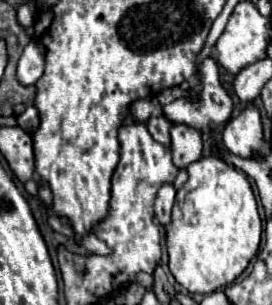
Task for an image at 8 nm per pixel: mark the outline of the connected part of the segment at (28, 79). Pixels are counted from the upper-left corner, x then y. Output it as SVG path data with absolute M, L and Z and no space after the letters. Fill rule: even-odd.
M31 40L19 58L17 80L23 86L31 86L43 76L43 70L45 70L45 46L37 40Z

